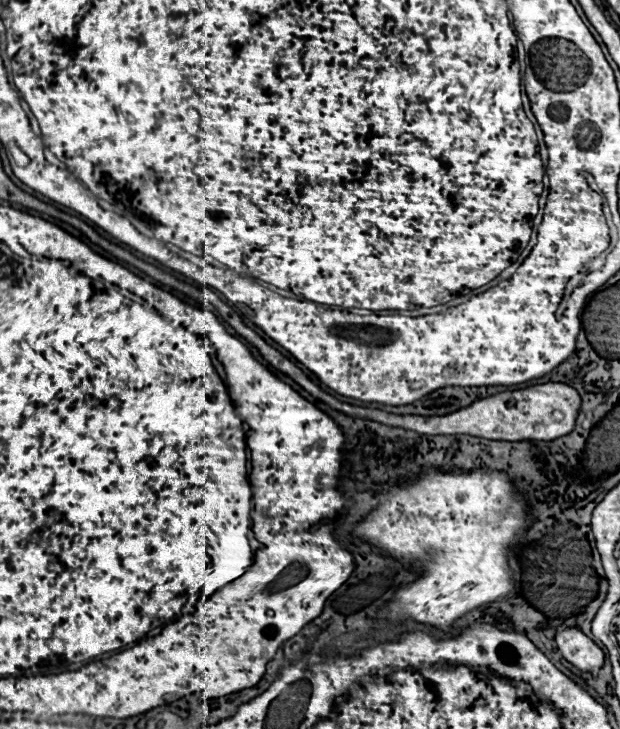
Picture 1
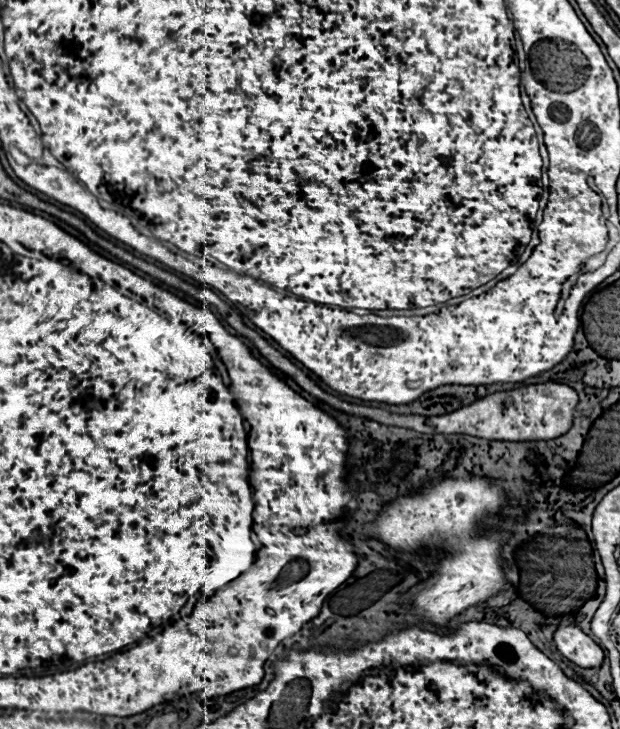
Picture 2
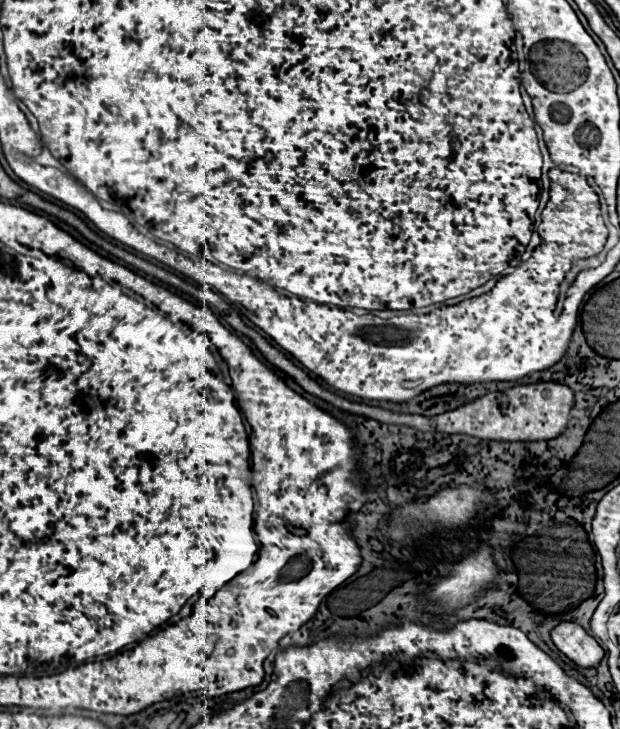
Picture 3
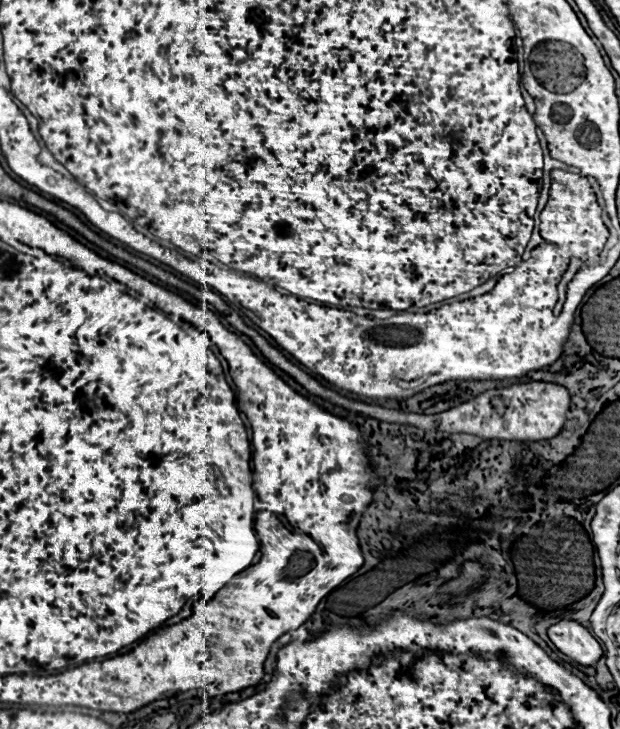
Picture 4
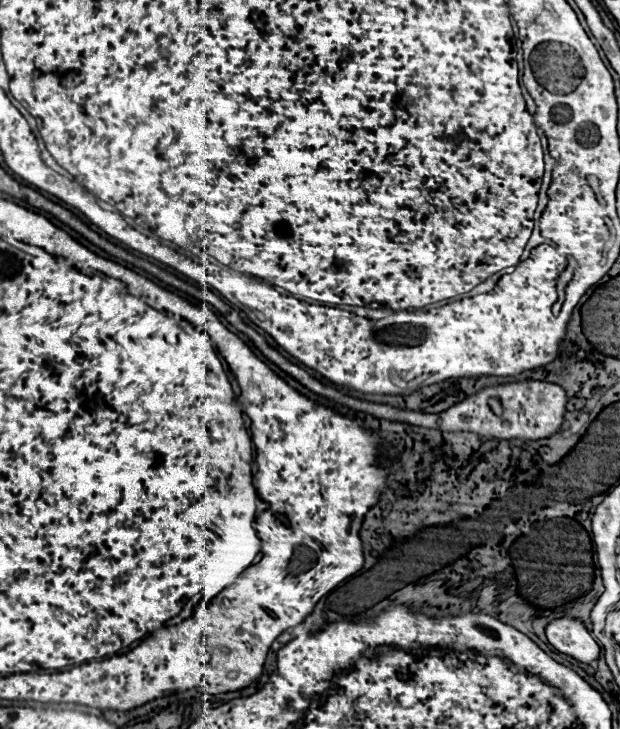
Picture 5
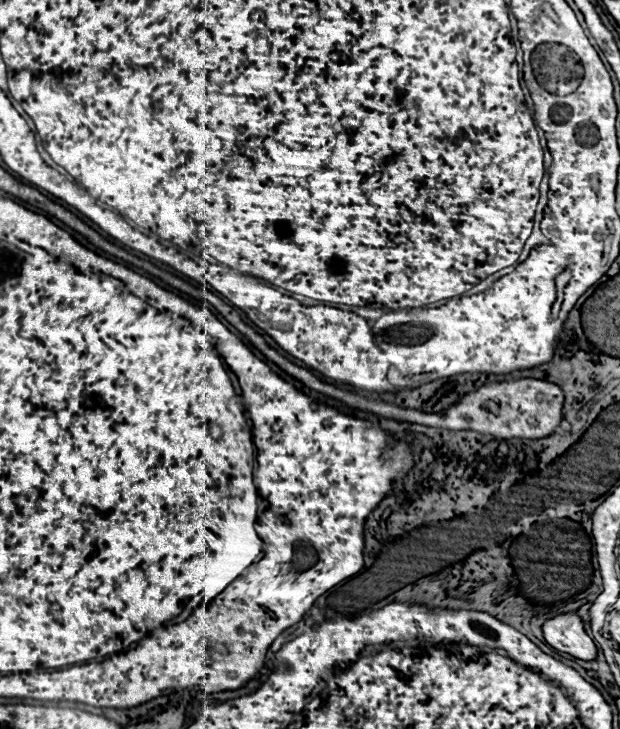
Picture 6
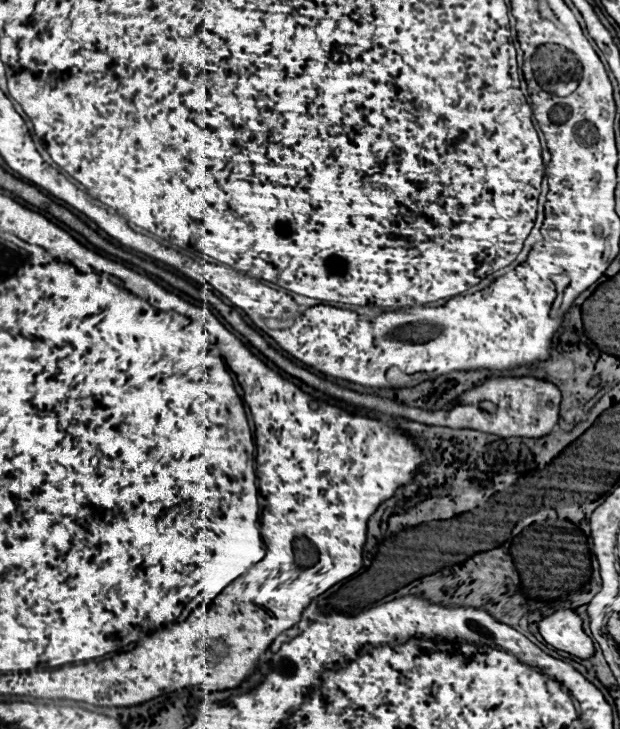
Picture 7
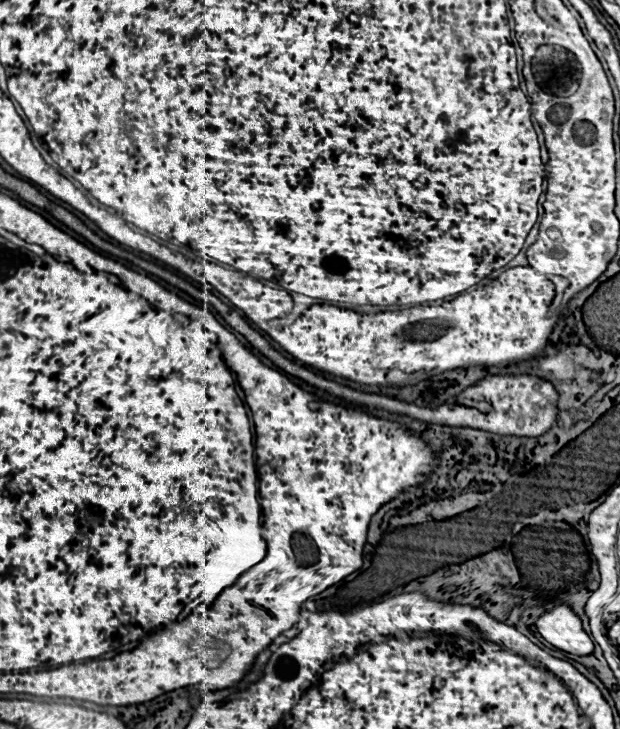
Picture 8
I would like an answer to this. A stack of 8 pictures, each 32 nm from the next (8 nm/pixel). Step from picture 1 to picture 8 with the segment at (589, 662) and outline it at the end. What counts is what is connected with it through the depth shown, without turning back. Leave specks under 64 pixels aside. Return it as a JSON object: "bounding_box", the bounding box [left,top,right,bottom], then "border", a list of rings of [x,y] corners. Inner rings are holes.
{"bounding_box":[536,604,594,656],"border":[[[558,604],[552,610],[544,612],[536,618],[538,632],[556,648],[576,654],[588,656],[594,652],[594,642],[582,628],[580,618],[566,604]]]}

